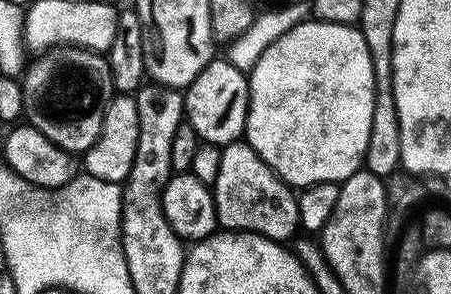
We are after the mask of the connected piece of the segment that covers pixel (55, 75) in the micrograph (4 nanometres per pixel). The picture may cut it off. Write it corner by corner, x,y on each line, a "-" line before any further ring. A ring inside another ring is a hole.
67,47
56,53
56,57
40,56
43,58
22,78
25,115
29,124
57,143
57,147
82,155
101,135
107,102
113,96
111,64
99,51

